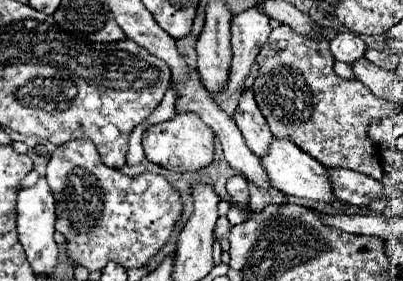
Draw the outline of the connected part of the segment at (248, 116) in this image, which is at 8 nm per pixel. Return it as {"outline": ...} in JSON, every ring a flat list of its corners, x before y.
{"outline":[[245,90,239,98,239,106,233,116,235,124,243,132,243,138,247,146,253,150,253,154,263,156,267,152,267,146,271,142,271,130,267,130,267,120,263,118,253,90]]}

